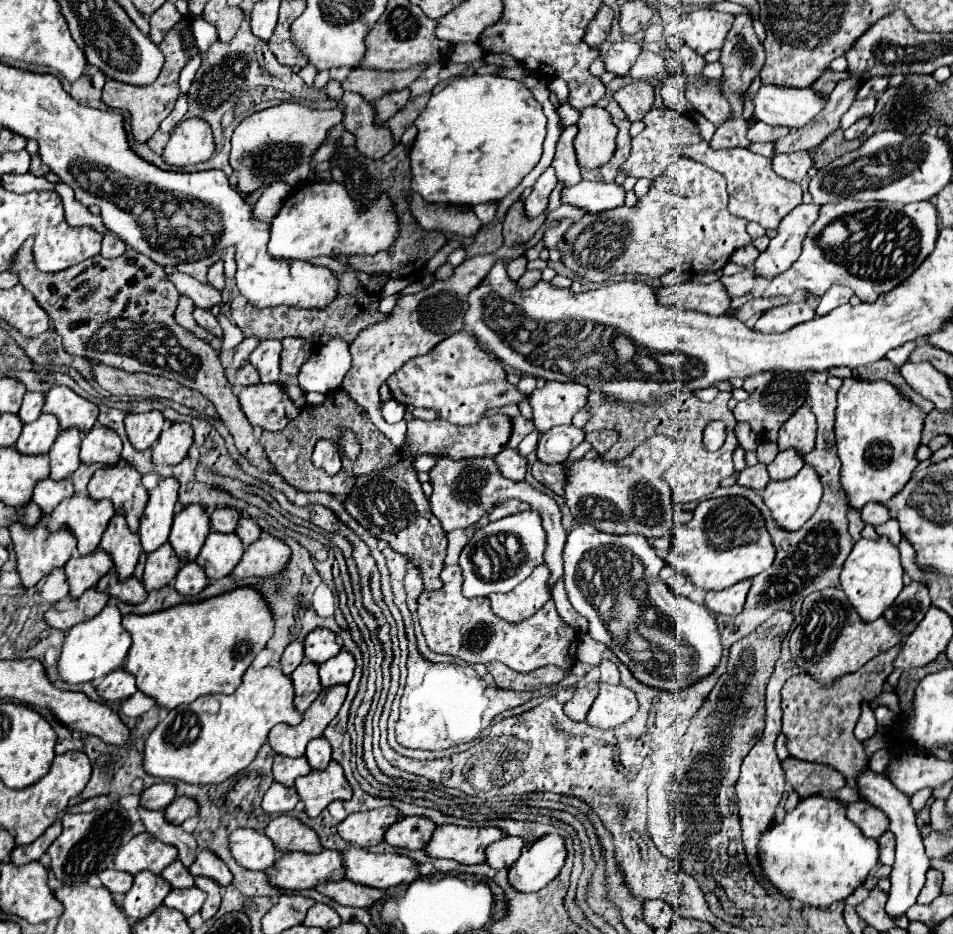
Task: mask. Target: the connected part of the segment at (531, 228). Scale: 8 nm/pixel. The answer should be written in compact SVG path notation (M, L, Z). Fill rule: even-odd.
M517 200L505 220L503 220L503 246L519 246L519 244L525 244L533 238L533 234L537 232L537 228L543 224L545 220L545 214L541 214L539 218L533 218L533 220L527 220L525 218L525 206L523 206L523 200Z

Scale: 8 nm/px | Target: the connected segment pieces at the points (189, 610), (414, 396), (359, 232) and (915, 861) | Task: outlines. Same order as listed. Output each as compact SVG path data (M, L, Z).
M237 588L205 602L179 604L175 608L153 612L147 616L123 616L123 628L133 636L125 670L135 676L137 690L153 698L157 706L173 710L181 704L191 704L199 696L235 692L241 684L243 672L251 666L253 658L265 648L265 644L273 636L273 616L267 602L257 590Z
M459 330L439 342L429 354L409 360L399 372L389 376L387 386L393 398L405 406L431 408L453 424L477 424L485 410L493 406L519 404L523 400L523 394L505 380L501 364L479 348L475 336Z
M309 182L299 184L273 218L267 252L273 258L287 260L309 260L315 256L349 258L353 254L377 254L379 250L387 250L395 238L397 216L385 194L367 208L359 208L343 184Z
M865 770L857 780L857 788L865 794L865 798L873 806L881 808L887 814L887 818L891 822L889 830L897 838L895 864L893 864L893 870L891 870L891 876L889 876L891 878L891 890L889 890L889 898L887 898L887 904L885 904L885 912L887 912L887 916L899 918L917 902L917 896L919 896L919 892L925 884L925 872L929 870L929 858L925 856L925 850L923 850L921 832L915 826L915 810L911 808L909 798L903 796L883 774L875 774L871 770Z

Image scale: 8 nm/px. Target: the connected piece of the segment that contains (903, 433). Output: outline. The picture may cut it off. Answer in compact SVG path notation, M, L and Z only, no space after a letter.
M845 378L843 386L839 388L839 406L837 406L837 420L835 420L835 436L837 448L841 458L841 486L845 498L851 508L861 510L867 502L885 504L897 492L903 490L907 480L911 478L915 466L919 464L915 458L915 450L921 442L921 430L925 422L925 412L919 410L915 404L899 396L899 390L885 380L859 380L859 378Z

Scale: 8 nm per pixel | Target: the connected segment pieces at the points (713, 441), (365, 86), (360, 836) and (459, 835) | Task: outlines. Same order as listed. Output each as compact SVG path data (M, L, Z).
M710 422L703 433L703 443L705 448L711 451L718 450L726 439L726 426Z
M423 66L409 68L403 72L381 72L381 70L353 68L351 74L341 82L341 88L357 92L357 94L365 96L367 102L371 102L385 94L407 88L423 70L425 70Z
M393 806L349 814L337 826L337 832L349 844L359 844L361 848L371 848L383 840L385 830L393 822L397 822L397 816L399 816L399 810Z
M437 826L425 852L431 858L449 858L459 864L481 864L485 862L485 848L501 836L499 828Z

